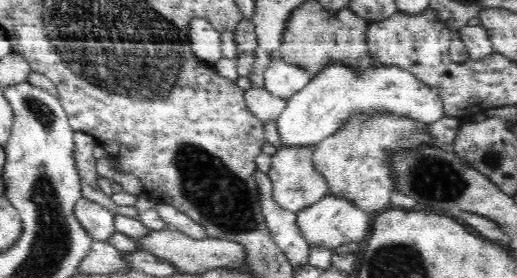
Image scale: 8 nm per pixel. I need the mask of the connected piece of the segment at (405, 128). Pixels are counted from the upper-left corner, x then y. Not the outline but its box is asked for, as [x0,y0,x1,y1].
[313,113,434,212]

